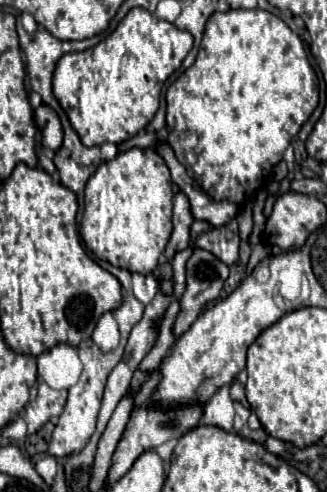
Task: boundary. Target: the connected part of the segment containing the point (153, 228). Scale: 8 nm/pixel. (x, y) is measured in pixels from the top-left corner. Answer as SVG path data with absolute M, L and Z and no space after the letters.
M132 148L118 154L110 162L102 162L100 168L90 176L84 196L84 216L80 222L80 236L84 246L100 260L112 266L126 268L138 274L152 274L158 264L168 238L172 234L172 182L170 172L162 156L152 148Z

